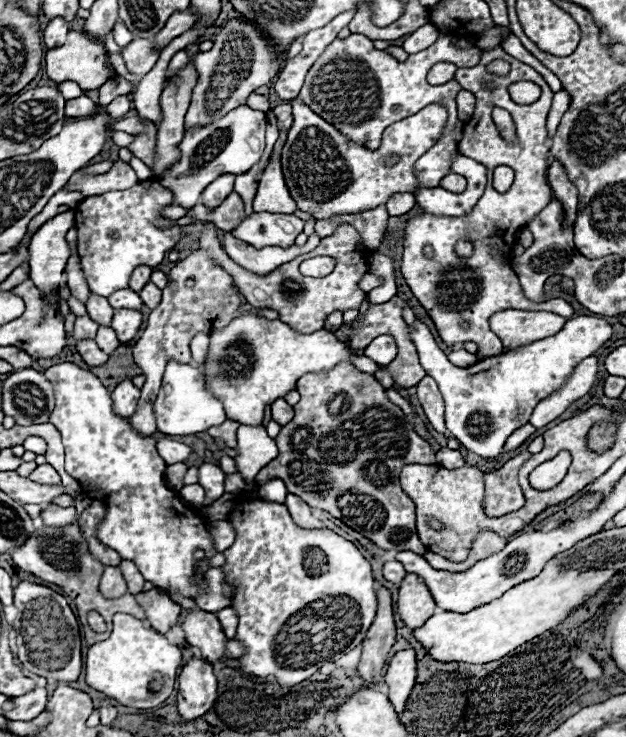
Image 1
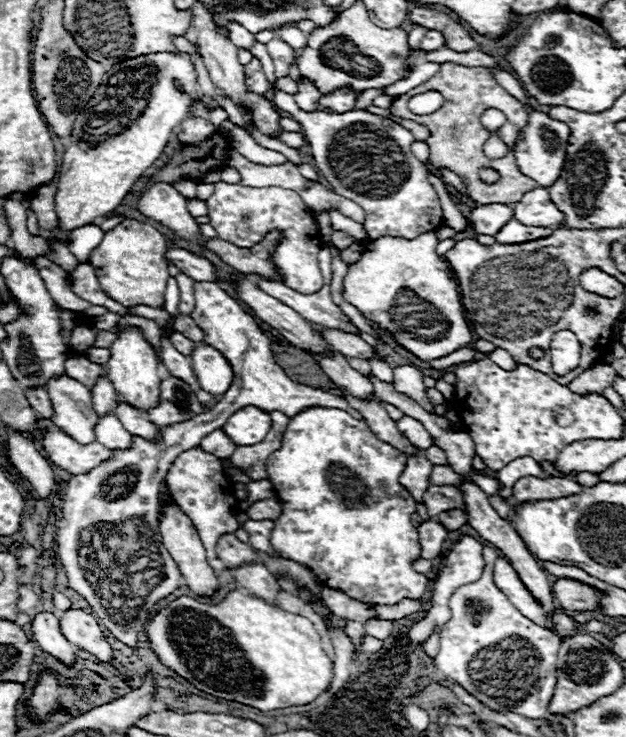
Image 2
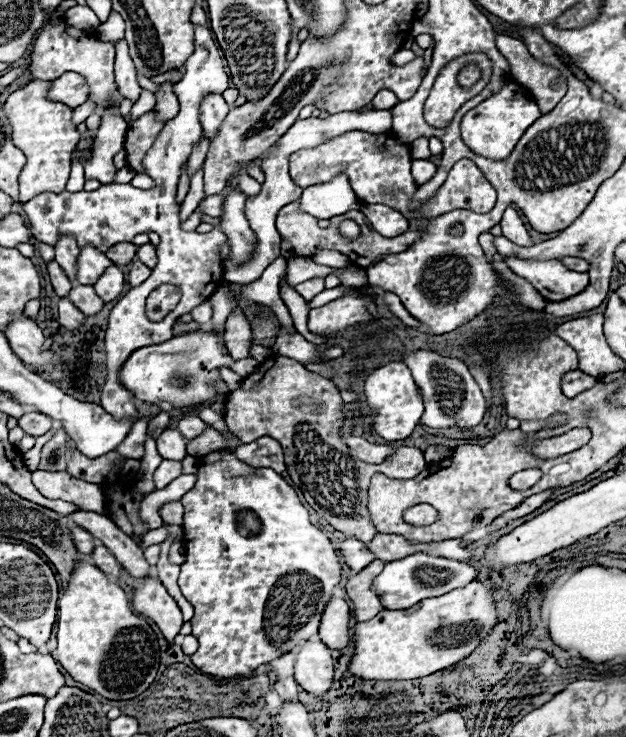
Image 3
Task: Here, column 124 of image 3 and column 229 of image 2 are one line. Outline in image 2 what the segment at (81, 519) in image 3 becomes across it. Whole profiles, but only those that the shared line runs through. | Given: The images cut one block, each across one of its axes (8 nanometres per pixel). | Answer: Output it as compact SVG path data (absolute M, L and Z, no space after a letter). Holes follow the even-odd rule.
M226 534L222 540L218 540L218 558L226 568L238 568L240 564L256 562L258 554L250 544L240 542L234 534Z

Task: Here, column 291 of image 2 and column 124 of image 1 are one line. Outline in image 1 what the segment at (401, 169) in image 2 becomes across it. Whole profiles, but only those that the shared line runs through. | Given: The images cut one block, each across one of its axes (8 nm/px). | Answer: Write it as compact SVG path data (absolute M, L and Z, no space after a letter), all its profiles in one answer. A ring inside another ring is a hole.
M116 96L116 98L106 106L106 112L108 112L112 118L116 118L116 120L120 120L128 110L130 110L130 100L128 100L128 96Z

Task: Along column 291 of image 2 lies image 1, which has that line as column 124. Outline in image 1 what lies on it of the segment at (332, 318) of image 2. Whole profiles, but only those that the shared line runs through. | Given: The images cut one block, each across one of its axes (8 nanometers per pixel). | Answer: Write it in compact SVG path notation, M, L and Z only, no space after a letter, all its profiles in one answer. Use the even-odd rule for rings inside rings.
M122 288L122 290L112 292L112 296L108 296L108 300L110 300L110 304L112 304L116 310L118 310L118 308L140 310L140 306L142 306L140 296L138 296L134 290L130 290L130 288Z

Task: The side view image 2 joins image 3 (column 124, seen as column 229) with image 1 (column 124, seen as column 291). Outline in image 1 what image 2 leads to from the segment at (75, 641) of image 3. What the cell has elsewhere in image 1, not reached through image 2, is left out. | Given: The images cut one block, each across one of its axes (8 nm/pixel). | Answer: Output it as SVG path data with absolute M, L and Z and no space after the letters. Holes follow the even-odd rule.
M124 612L114 614L114 630L108 640L96 642L86 654L86 684L122 706L154 708L174 690L174 680L182 664L178 646L172 646L164 634L144 628L140 618Z

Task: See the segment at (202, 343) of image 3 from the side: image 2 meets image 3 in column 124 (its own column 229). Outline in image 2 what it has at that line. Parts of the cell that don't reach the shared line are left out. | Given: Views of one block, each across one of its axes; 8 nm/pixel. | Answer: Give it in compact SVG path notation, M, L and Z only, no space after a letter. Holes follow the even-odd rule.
M200 344L192 352L192 368L194 374L202 386L202 390L218 396L224 394L232 380L234 380L234 370L230 362L224 358L222 352L208 344Z

